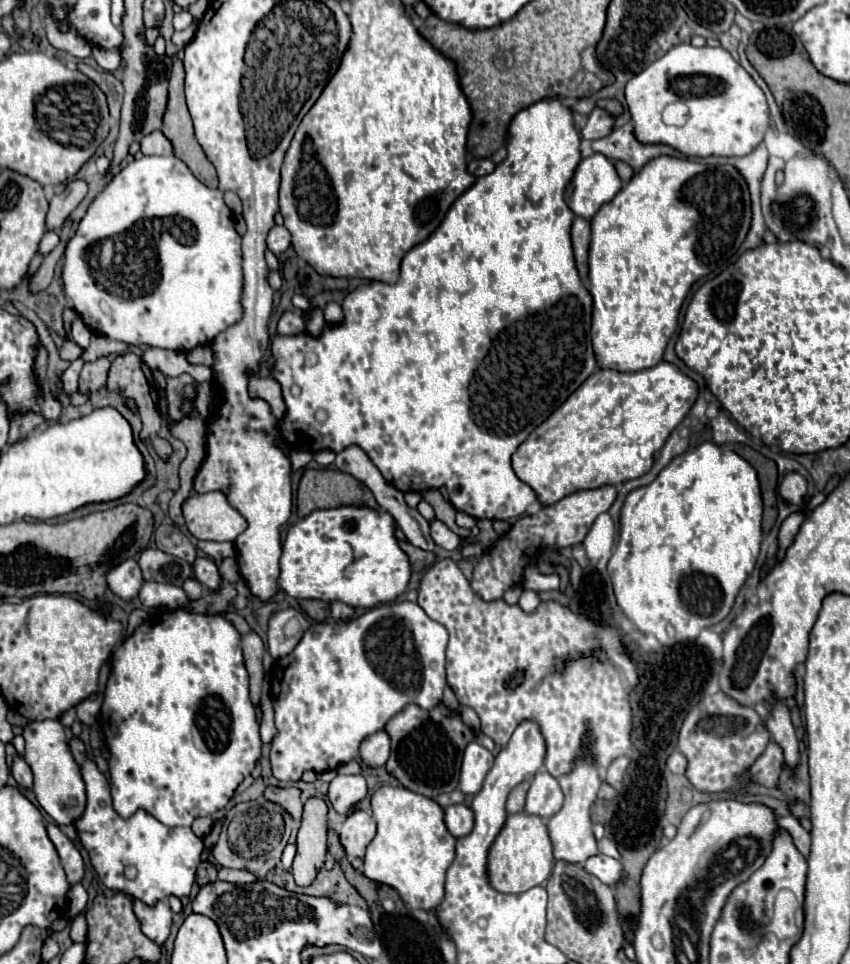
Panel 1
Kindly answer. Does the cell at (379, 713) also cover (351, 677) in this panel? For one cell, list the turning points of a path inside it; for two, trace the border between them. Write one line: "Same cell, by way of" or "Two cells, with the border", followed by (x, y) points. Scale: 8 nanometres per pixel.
Same cell, by way of (371, 684)

